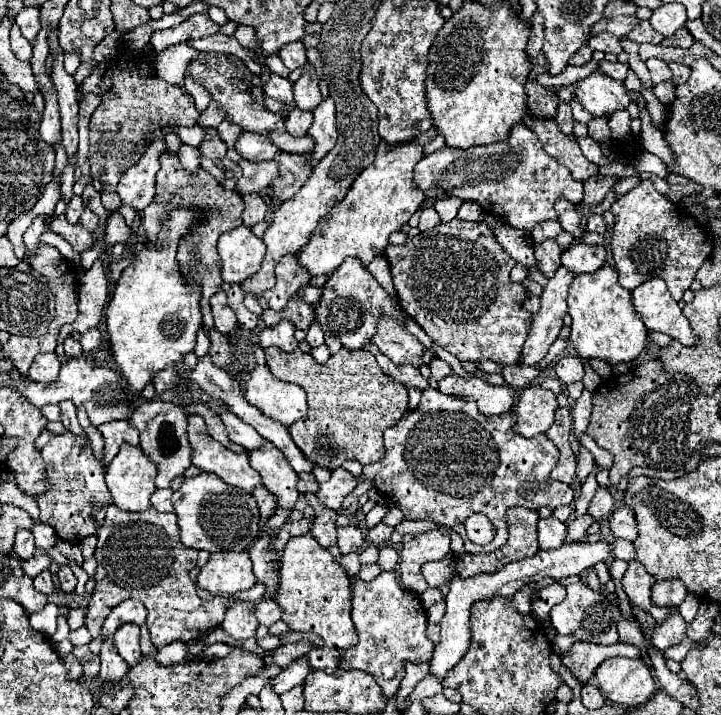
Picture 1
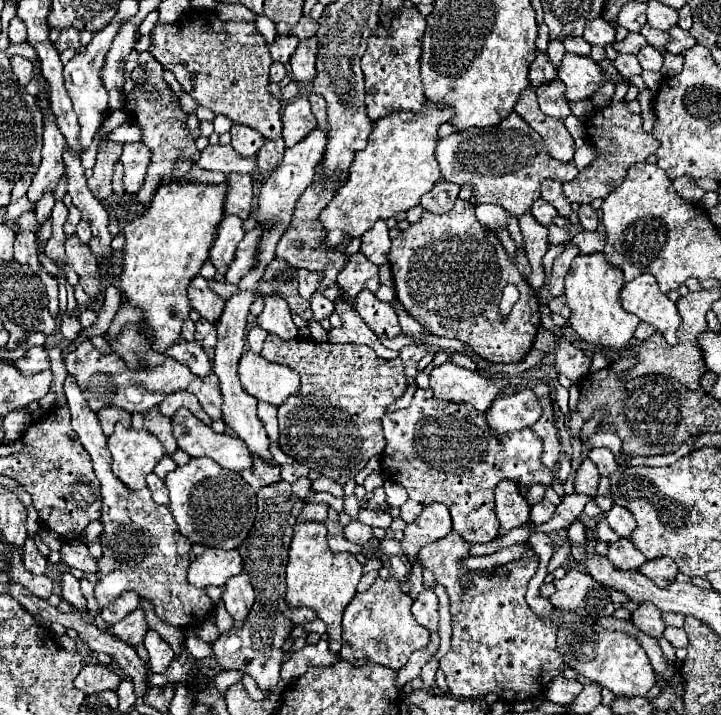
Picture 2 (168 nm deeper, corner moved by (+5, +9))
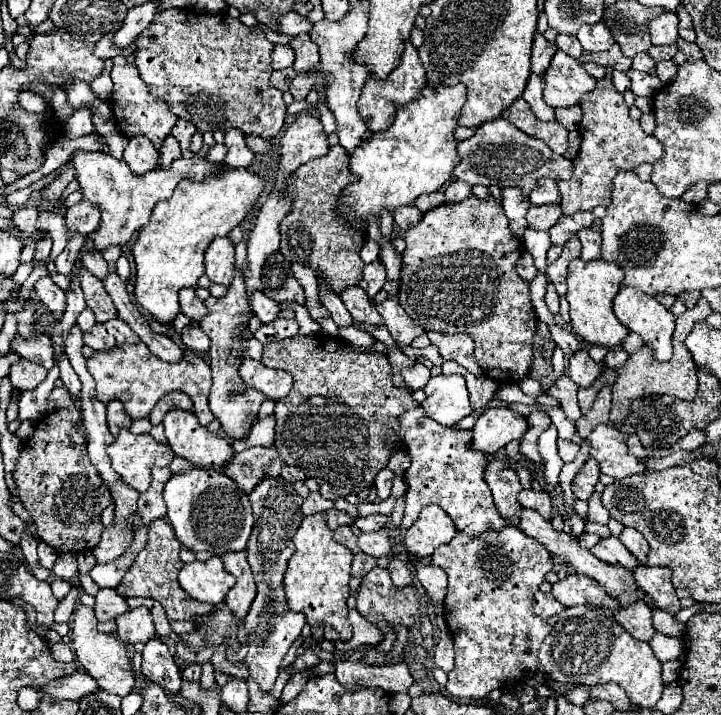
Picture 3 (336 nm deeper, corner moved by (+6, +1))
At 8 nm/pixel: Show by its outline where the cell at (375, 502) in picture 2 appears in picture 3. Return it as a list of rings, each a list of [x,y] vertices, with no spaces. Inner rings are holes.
[[[381,469],[377,473],[377,479],[375,479],[375,487],[377,487],[377,495],[381,499],[387,499],[391,495],[391,483],[393,483],[393,477],[395,473],[391,469]]]

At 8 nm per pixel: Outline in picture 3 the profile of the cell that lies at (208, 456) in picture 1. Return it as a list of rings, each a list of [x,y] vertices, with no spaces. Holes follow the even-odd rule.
[[[173,407],[167,411],[163,425],[165,437],[175,455],[189,459],[197,467],[219,469],[233,455],[229,439],[217,433],[209,433],[193,411]]]

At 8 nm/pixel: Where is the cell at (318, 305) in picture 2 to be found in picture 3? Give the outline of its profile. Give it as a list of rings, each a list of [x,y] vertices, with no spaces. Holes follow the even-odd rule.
[[[335,145],[329,149],[325,157],[311,159],[301,165],[287,185],[287,193],[291,199],[291,211],[279,225],[281,233],[281,253],[289,261],[297,261],[301,265],[309,265],[315,271],[323,271],[333,291],[341,293],[345,287],[357,285],[363,277],[363,261],[359,251],[365,243],[365,231],[355,229],[337,215],[339,197],[347,183],[355,183],[357,177],[349,171],[349,155],[343,147]]]

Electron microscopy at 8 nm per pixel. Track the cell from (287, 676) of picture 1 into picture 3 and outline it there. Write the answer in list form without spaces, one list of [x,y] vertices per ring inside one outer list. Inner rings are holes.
[[[339,661],[335,663],[335,677],[341,685],[355,691],[359,687],[379,687],[387,693],[407,691],[413,685],[407,665],[369,665],[365,661]]]

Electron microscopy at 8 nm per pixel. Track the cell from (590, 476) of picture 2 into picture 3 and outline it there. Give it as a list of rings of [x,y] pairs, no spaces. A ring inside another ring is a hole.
[[[589,457],[587,463],[583,465],[583,469],[573,479],[573,493],[575,493],[575,497],[577,499],[589,499],[591,493],[595,491],[595,483],[599,481],[599,475],[601,475],[599,463],[593,457]]]

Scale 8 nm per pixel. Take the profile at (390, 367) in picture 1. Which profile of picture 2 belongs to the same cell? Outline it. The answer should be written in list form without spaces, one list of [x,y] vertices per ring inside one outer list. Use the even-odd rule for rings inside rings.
[[[336,303],[336,311],[340,311],[342,317],[342,327],[340,329],[330,329],[330,341],[332,343],[356,343],[356,345],[368,345],[376,351],[378,357],[382,359],[396,359],[400,353],[384,347],[380,339],[368,329],[368,325],[360,319],[360,315],[348,307],[346,303]]]

